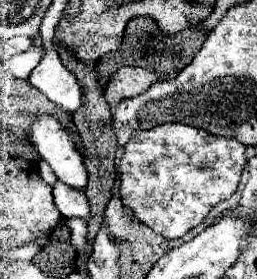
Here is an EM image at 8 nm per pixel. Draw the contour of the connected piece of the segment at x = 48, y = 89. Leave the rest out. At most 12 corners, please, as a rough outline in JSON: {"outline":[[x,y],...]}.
{"outline":[[52,41],[28,81],[52,103],[74,113],[82,89]]}

